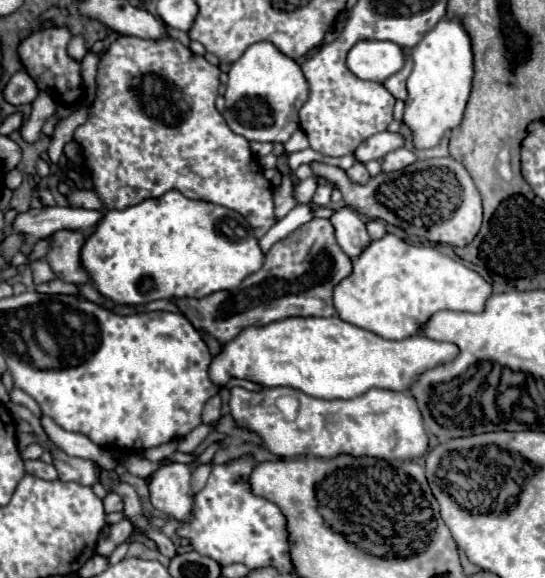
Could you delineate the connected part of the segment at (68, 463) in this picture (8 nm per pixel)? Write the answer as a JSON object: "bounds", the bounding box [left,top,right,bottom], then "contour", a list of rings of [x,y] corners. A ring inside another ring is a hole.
{"bounds":[50,449,98,487],"contour":[[[50,449],[50,453],[52,453],[52,465],[56,467],[60,481],[74,481],[84,487],[92,487],[98,481],[92,461],[70,457],[62,449]]]}

